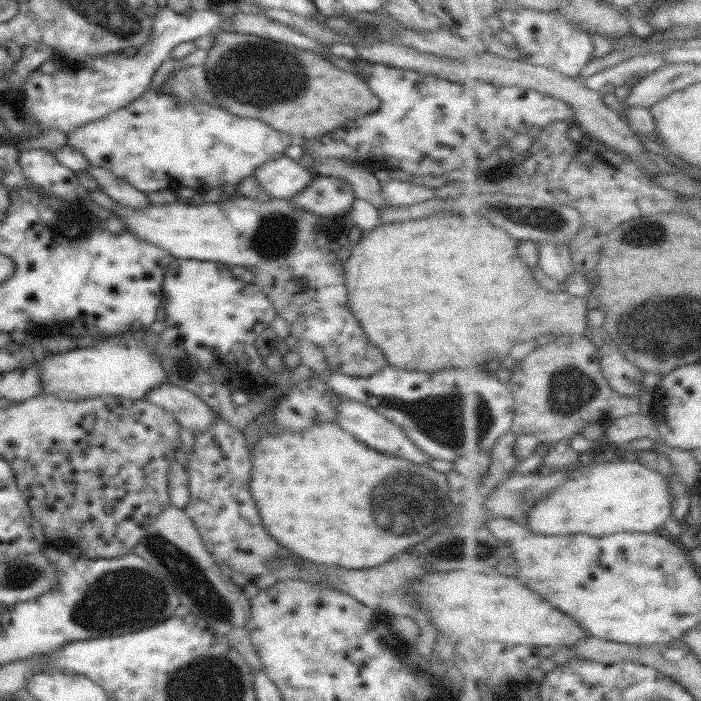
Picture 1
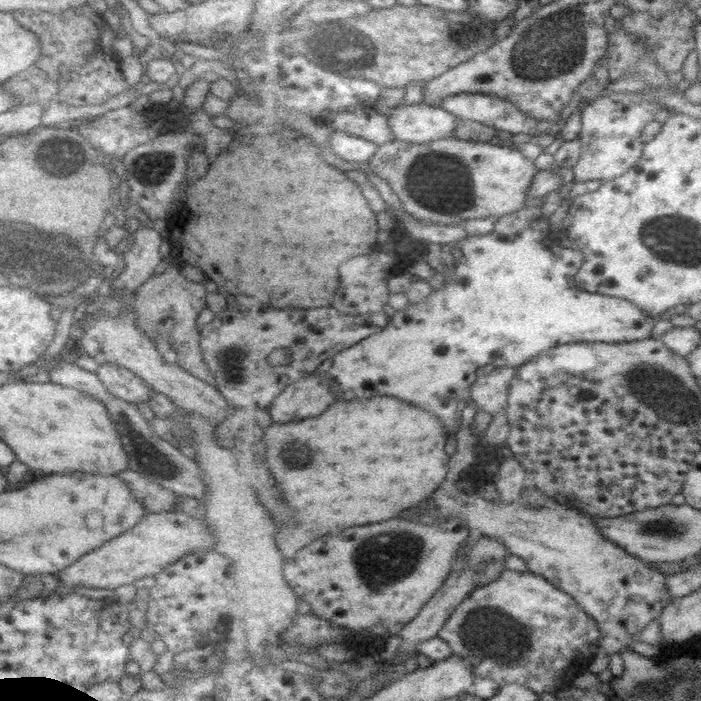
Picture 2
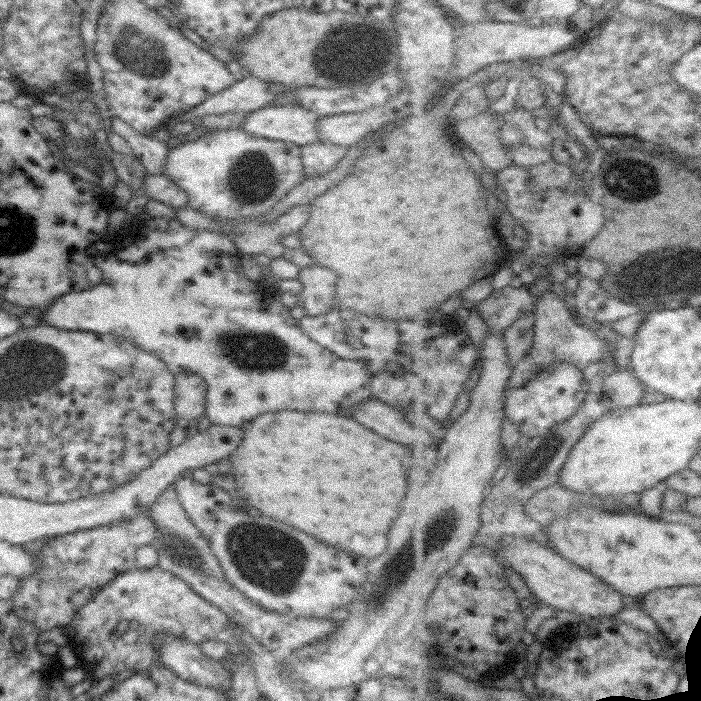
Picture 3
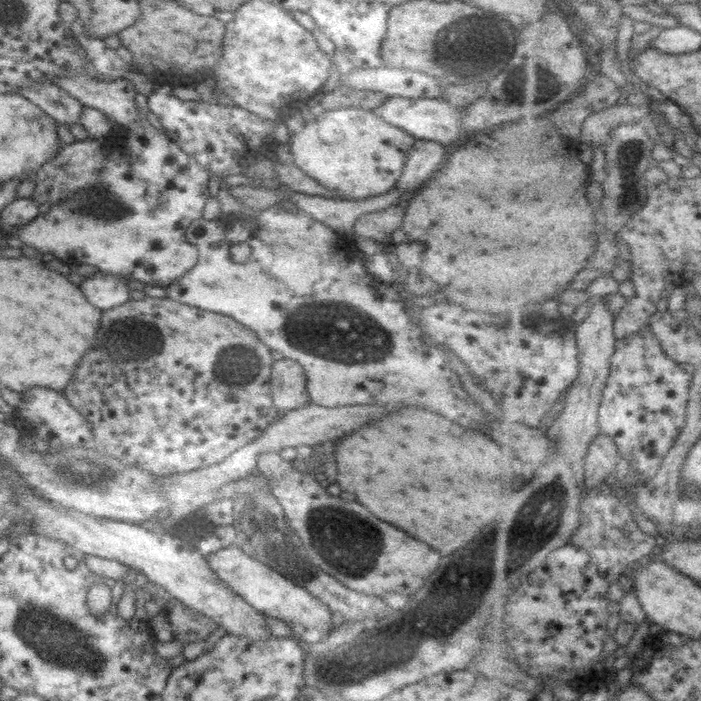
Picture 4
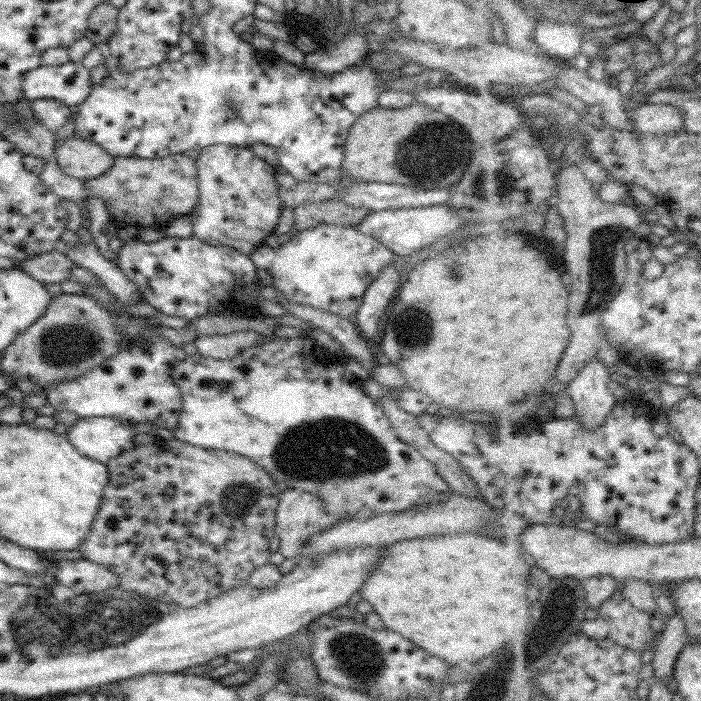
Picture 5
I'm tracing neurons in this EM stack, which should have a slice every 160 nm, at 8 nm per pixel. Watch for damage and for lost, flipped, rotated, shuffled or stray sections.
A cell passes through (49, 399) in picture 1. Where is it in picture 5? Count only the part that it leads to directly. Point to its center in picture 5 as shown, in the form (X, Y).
(181, 525)

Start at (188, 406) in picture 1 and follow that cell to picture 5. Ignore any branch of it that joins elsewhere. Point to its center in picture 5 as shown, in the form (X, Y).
(298, 516)

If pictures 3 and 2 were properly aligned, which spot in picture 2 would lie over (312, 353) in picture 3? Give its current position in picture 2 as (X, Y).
(360, 347)

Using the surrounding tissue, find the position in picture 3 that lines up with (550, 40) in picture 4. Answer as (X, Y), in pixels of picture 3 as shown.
(436, 41)

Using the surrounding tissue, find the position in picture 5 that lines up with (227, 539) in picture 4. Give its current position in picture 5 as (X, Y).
(245, 672)

